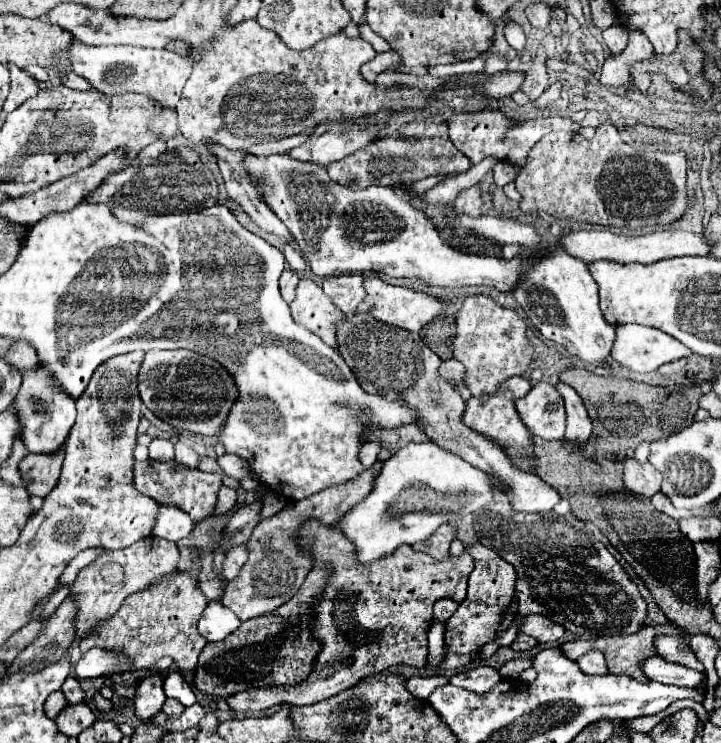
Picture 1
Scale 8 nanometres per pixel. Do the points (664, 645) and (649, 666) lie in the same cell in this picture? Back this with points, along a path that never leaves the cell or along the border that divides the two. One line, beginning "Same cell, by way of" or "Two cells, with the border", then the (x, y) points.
Two cells, with the border (656, 655), (659, 658), (665, 660), (665, 662), (670, 662), (674, 665), (686, 666), (686, 669), (693, 669), (697, 672), (704, 672)

